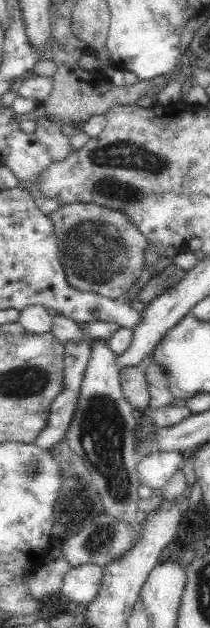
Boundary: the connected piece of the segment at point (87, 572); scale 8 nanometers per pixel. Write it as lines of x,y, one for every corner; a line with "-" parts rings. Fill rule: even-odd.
83,564
72,567
63,574
58,598
76,606
88,604
97,595
103,574
104,568
98,565

